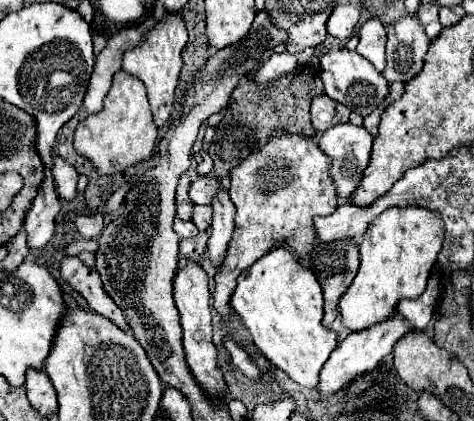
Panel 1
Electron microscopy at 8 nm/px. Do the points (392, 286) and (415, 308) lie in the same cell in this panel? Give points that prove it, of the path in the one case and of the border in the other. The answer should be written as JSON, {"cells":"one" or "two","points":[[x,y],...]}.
{"cells":"two","points":[[360,331],[391,318],[395,313],[396,305],[401,300],[420,297],[426,290],[429,276],[432,273]]}

